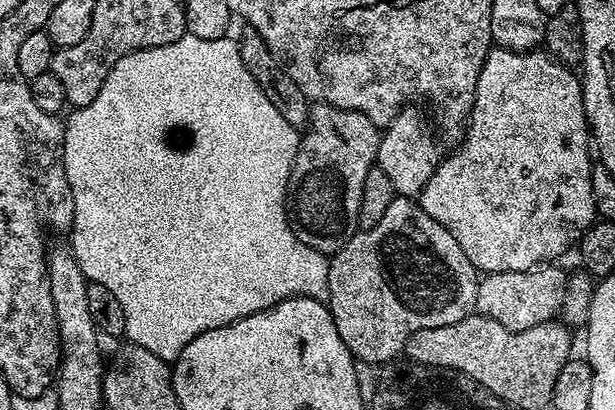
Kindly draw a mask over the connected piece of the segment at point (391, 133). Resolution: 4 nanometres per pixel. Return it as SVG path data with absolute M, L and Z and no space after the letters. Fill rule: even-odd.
M406 105L384 127L375 166L376 169L387 172L387 180L391 180L394 195L416 199L423 192L427 180L431 180L431 176L437 171L439 153L437 154L437 142L433 139L424 116L413 106L416 105Z

